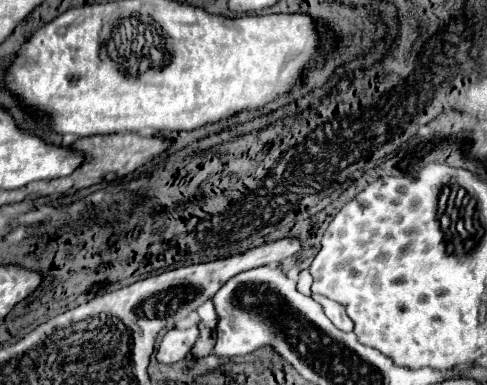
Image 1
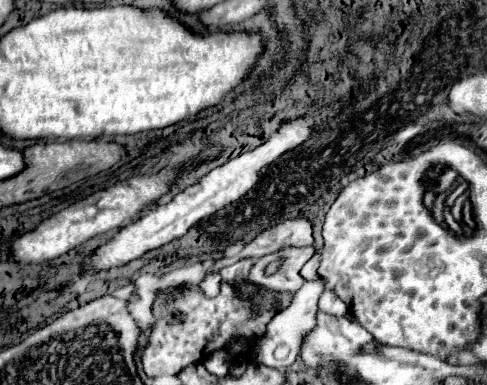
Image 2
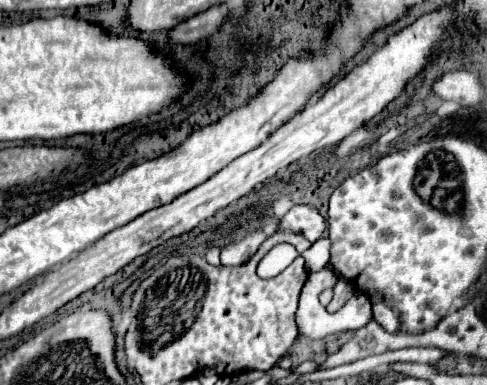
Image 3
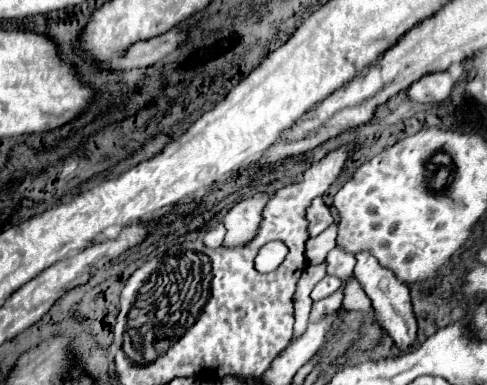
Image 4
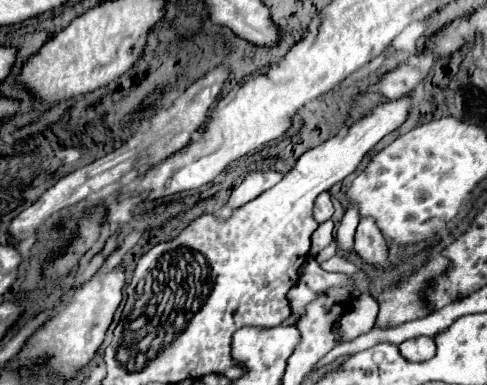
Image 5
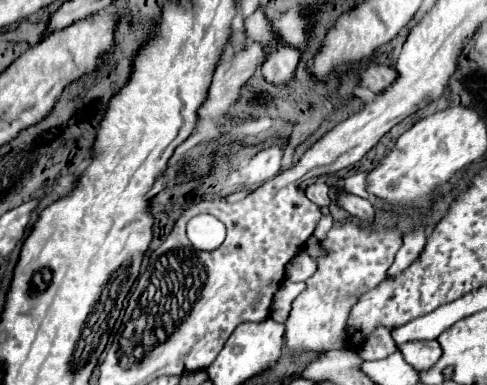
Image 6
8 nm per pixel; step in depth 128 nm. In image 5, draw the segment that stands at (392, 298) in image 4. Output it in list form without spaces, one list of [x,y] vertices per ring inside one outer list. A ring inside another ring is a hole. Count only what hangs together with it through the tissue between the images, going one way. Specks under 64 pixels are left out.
[[[360,218],[356,238],[354,238],[354,248],[366,262],[378,264],[382,268],[390,266],[388,248],[374,218]],[[428,336],[412,338],[400,344],[400,352],[408,362],[424,362],[436,354],[436,342]]]

